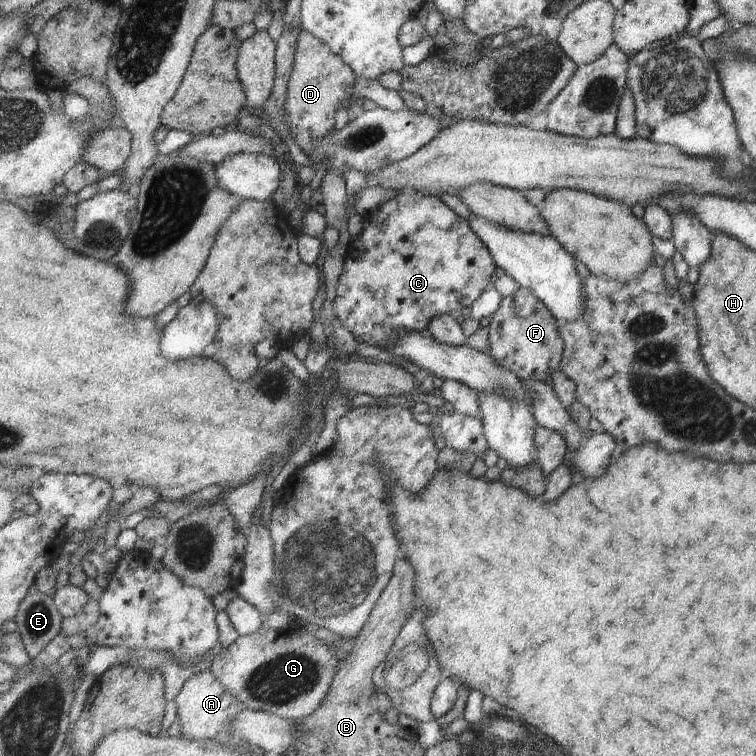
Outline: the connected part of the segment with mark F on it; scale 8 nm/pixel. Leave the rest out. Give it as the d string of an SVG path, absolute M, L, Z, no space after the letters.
M520 287L512 295L504 297L498 311L492 316L489 327L489 352L499 364L513 371L519 378L549 382L551 374L560 370L565 343L560 335L559 320L530 288Z

